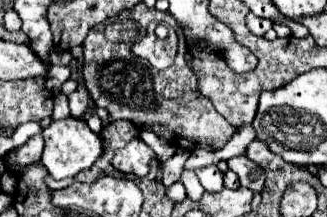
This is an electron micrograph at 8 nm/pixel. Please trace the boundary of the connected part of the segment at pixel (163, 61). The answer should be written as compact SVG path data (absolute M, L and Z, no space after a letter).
M148 30L148 34L140 42L132 44L132 52L140 58L146 58L154 68L164 70L174 62L176 46L178 46L178 38L174 32L166 40L158 42L156 36Z

